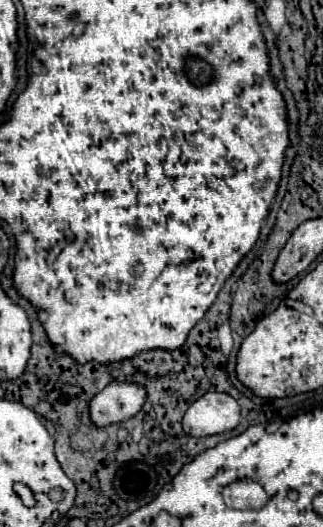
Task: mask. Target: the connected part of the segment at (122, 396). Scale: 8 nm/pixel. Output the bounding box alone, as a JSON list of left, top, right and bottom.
[91,381,145,427]

